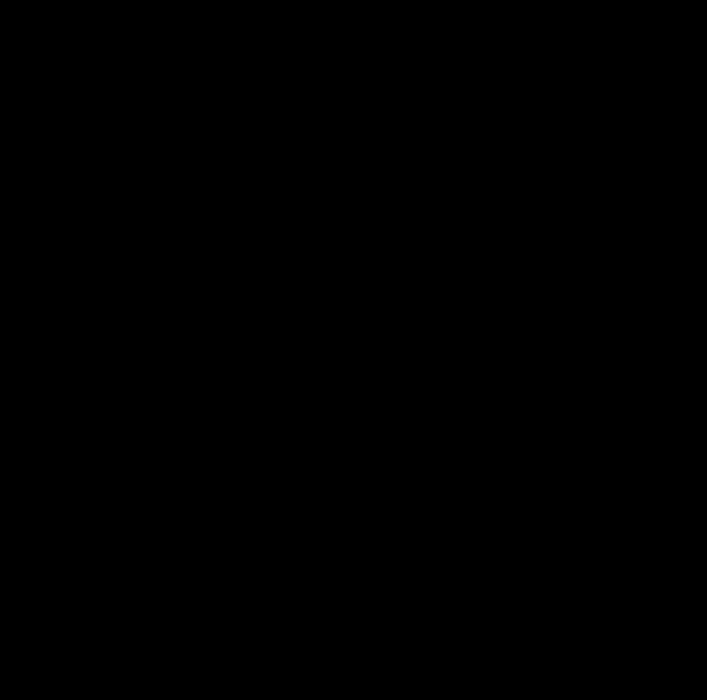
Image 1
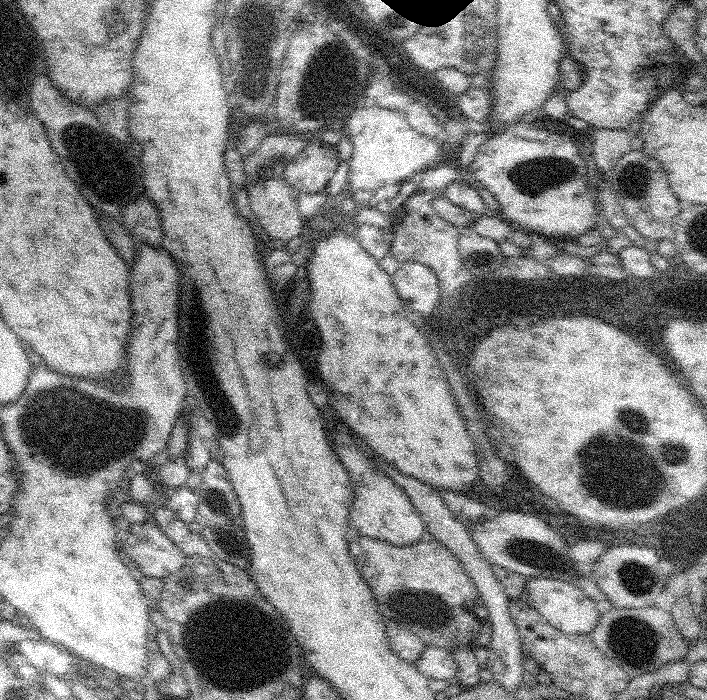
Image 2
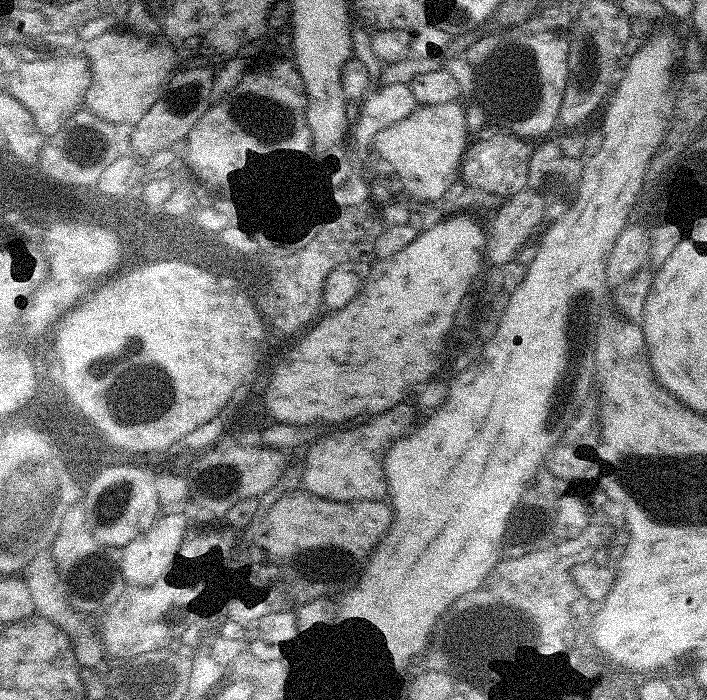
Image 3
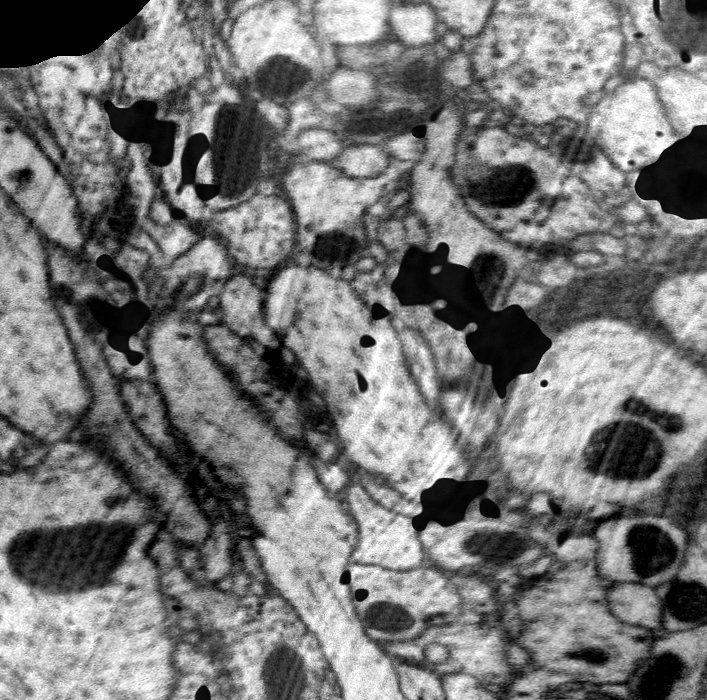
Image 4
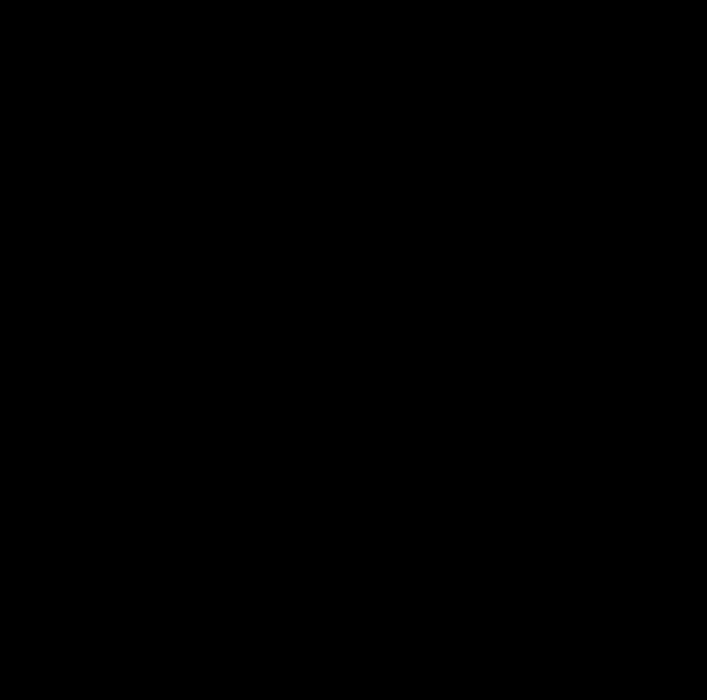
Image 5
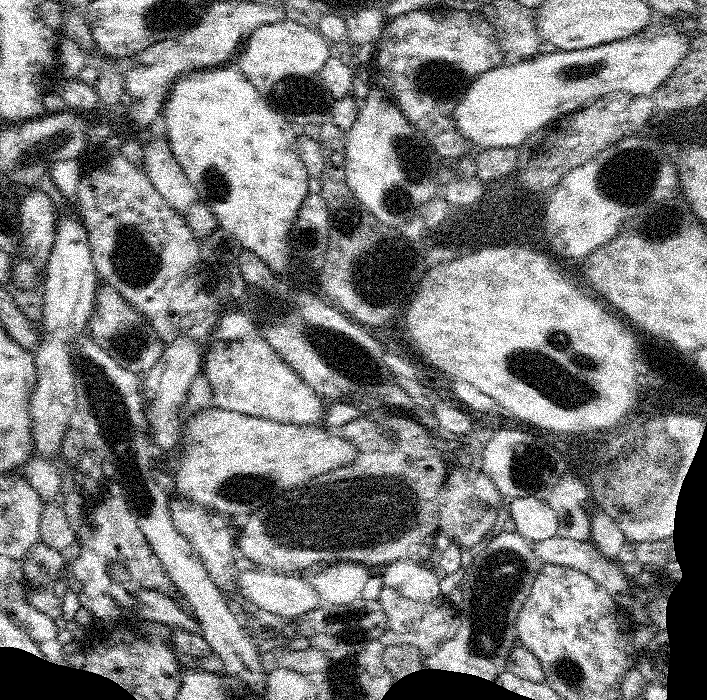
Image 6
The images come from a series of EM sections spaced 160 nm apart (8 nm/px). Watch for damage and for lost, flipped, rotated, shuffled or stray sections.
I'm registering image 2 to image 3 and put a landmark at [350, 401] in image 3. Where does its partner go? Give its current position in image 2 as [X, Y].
[381, 435]

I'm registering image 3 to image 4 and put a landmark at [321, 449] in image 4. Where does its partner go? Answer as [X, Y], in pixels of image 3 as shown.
[456, 382]

